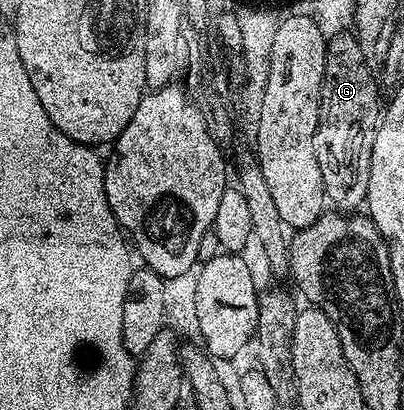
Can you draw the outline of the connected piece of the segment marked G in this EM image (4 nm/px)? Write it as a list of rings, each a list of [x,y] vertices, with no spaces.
[[[354,35],[332,36],[327,44],[325,77],[322,78],[315,148],[327,200],[334,210],[344,213],[356,212],[366,204],[373,141],[381,118],[379,91],[364,54],[363,45]]]

